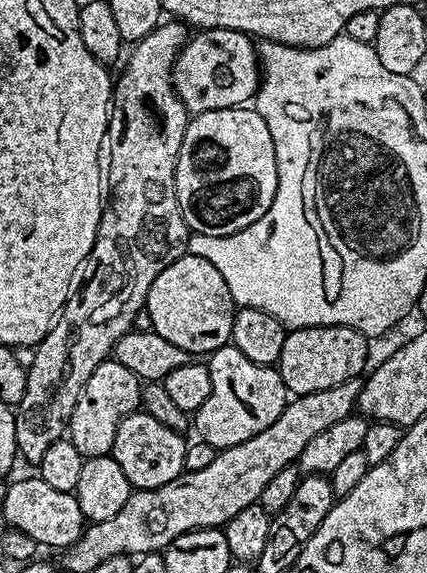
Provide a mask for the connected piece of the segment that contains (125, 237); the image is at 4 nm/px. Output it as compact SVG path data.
M174 18L167 19L153 28L143 40L133 45L130 61L112 84L110 126L108 129L108 163L104 168L104 188L108 195L102 206L102 217L96 234L96 242L78 269L78 275L70 289L66 305L58 313L58 319L50 333L33 349L30 364L26 368L24 398L16 405L16 446L18 455L30 466L36 466L44 458L52 442L63 439L72 410L84 390L84 382L113 353L114 344L124 333L134 328L134 319L146 306L146 295L152 282L172 262L187 255L188 241L192 235L186 227L174 189L174 167L178 151L186 133L188 113L170 83L170 71L178 51L188 39L187 25Z

